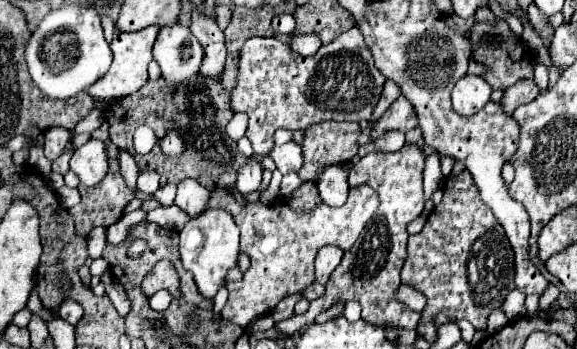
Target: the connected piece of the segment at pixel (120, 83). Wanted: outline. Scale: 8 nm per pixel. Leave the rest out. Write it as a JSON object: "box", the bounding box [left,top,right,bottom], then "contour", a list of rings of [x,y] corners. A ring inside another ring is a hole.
{"box":[88,26,160,102],"contour":[[[148,26],[140,32],[114,32],[112,44],[110,44],[112,54],[114,54],[112,66],[104,78],[100,78],[96,84],[88,88],[88,94],[100,102],[112,102],[140,90],[144,82],[148,80],[148,64],[152,60],[152,44],[158,36],[158,30],[160,30],[158,26]]]}

